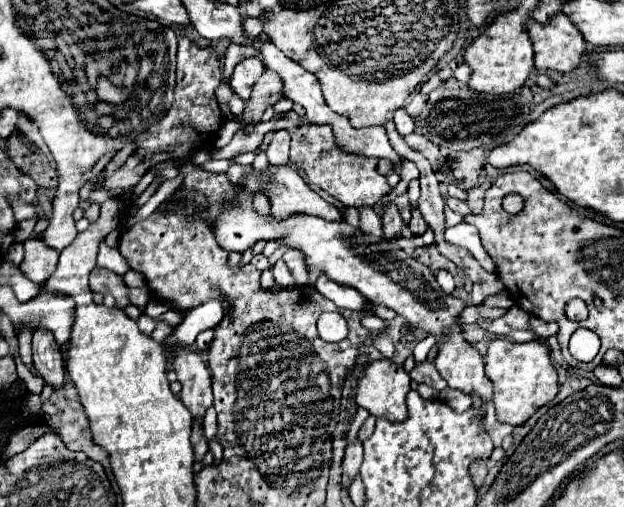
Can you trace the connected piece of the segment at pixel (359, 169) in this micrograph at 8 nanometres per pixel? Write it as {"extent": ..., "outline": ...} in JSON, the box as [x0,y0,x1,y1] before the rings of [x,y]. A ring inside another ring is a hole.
{"extent":[274,118,391,206],"outline":[[[303,118],[301,122],[279,120],[274,125],[274,131],[287,130],[291,134],[291,162],[305,170],[311,184],[323,188],[329,196],[339,200],[343,206],[375,206],[391,188],[387,178],[377,172],[377,158],[353,158],[335,146],[333,132],[329,126],[311,124]]]}

